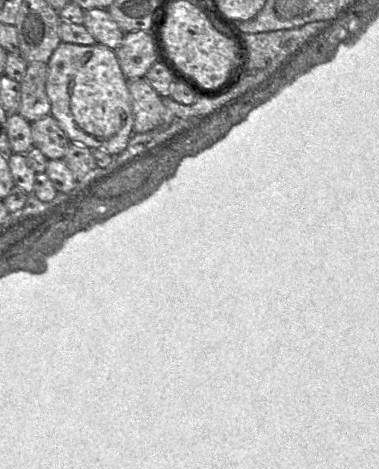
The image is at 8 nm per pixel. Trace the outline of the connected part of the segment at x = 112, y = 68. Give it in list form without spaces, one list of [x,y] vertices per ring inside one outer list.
[[[61,42],[48,61],[46,92],[52,115],[71,142],[117,155],[134,134],[128,79],[116,51],[106,45]]]

